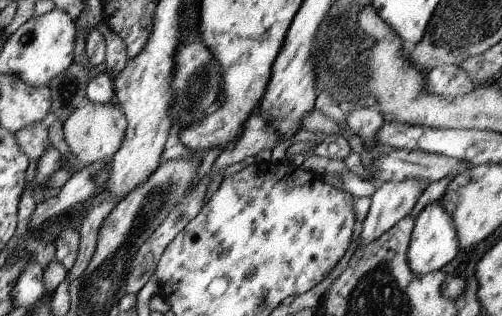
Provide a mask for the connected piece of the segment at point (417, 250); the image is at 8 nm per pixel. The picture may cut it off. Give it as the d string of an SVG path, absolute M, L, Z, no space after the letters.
M440 201L431 202L423 208L419 217L414 218L411 242L407 250L407 264L415 276L425 276L429 272L441 270L459 254L459 240L451 214L443 208Z

